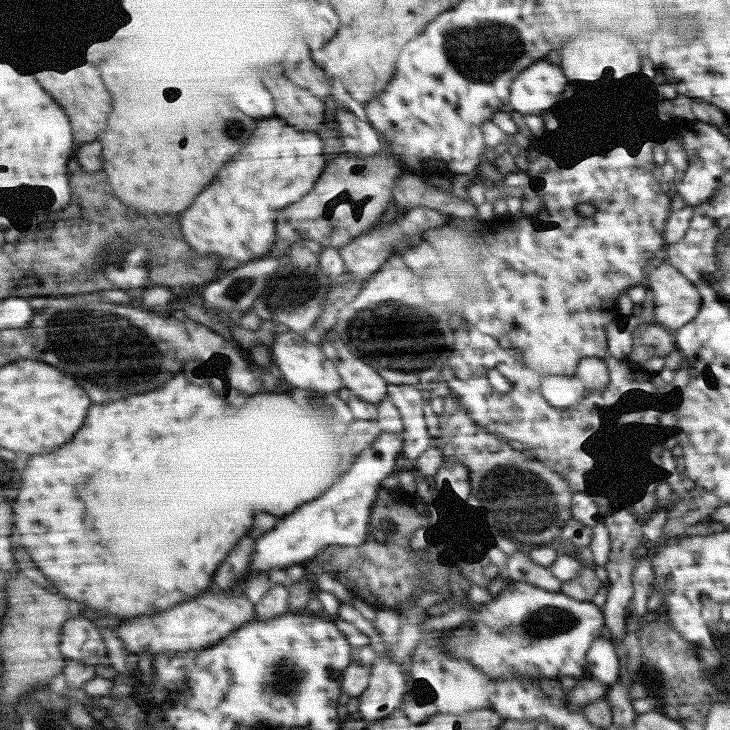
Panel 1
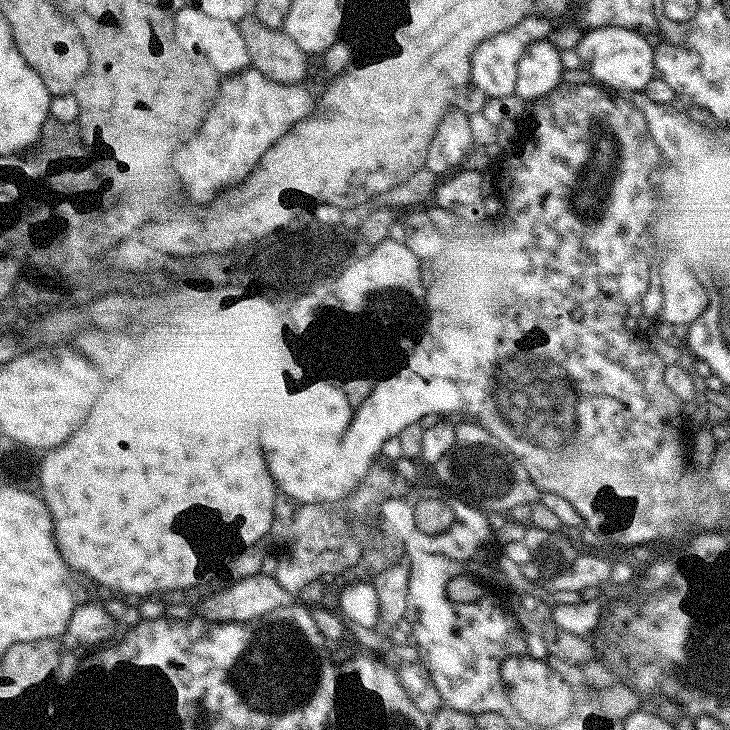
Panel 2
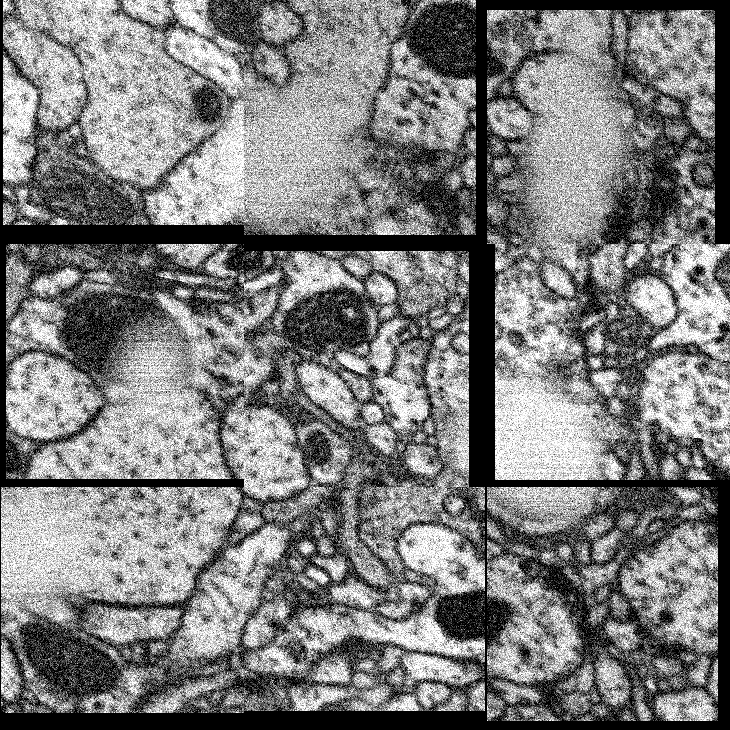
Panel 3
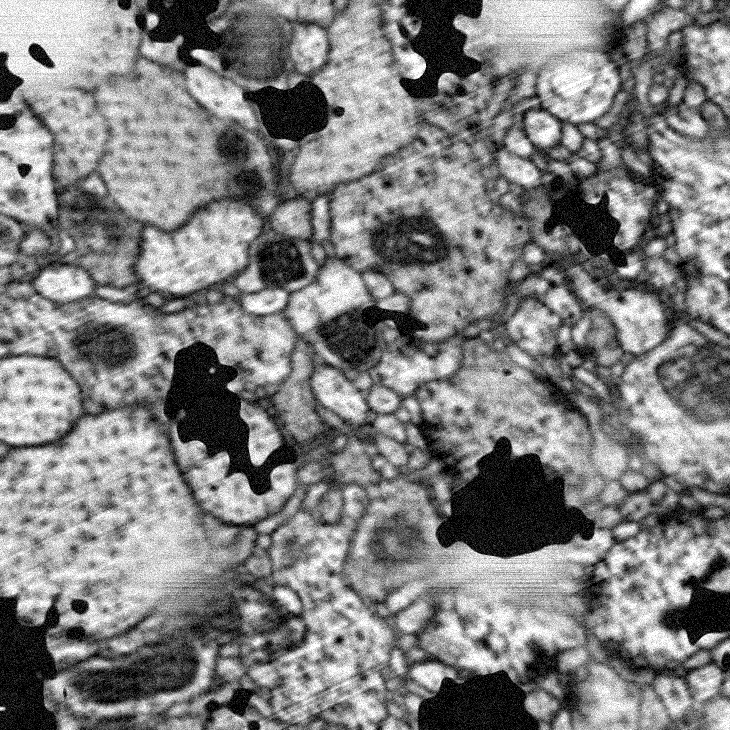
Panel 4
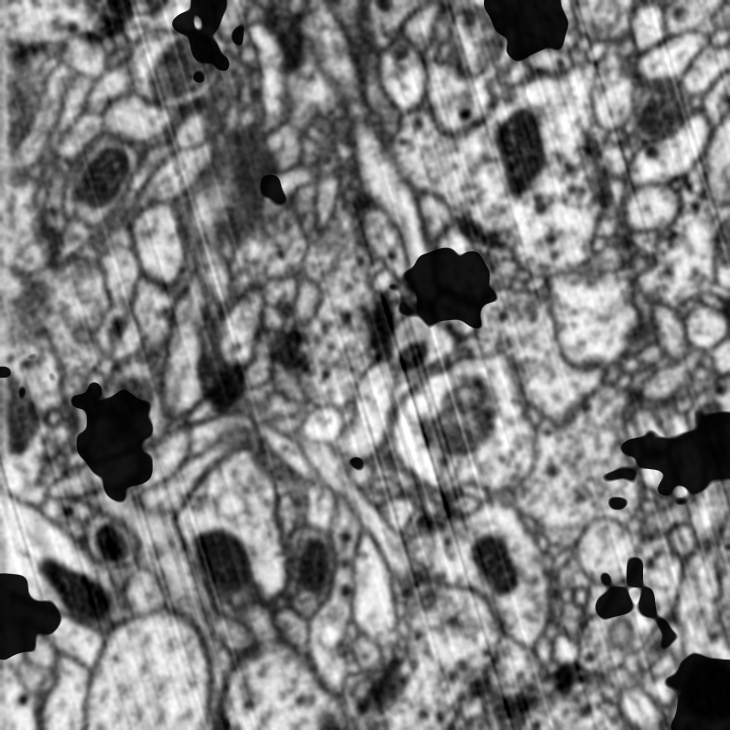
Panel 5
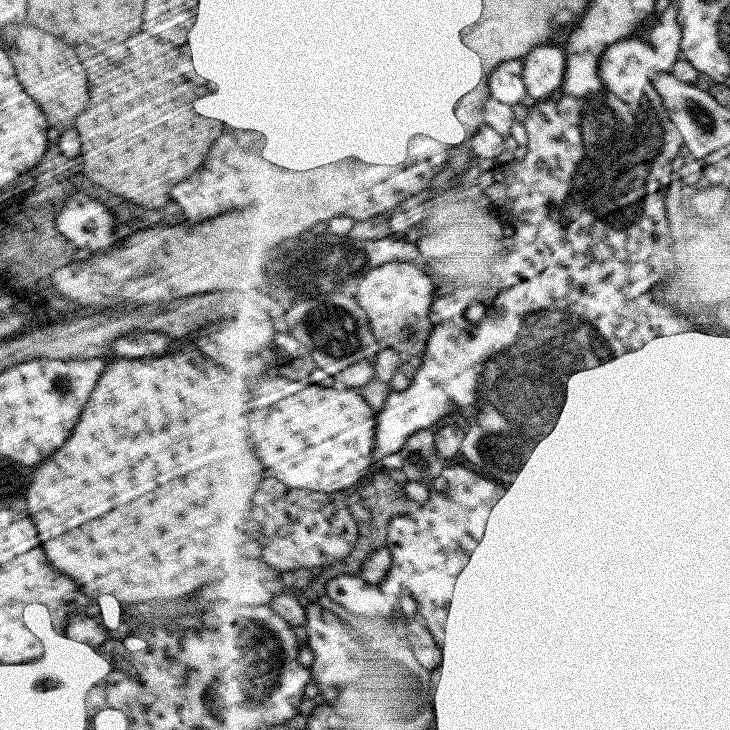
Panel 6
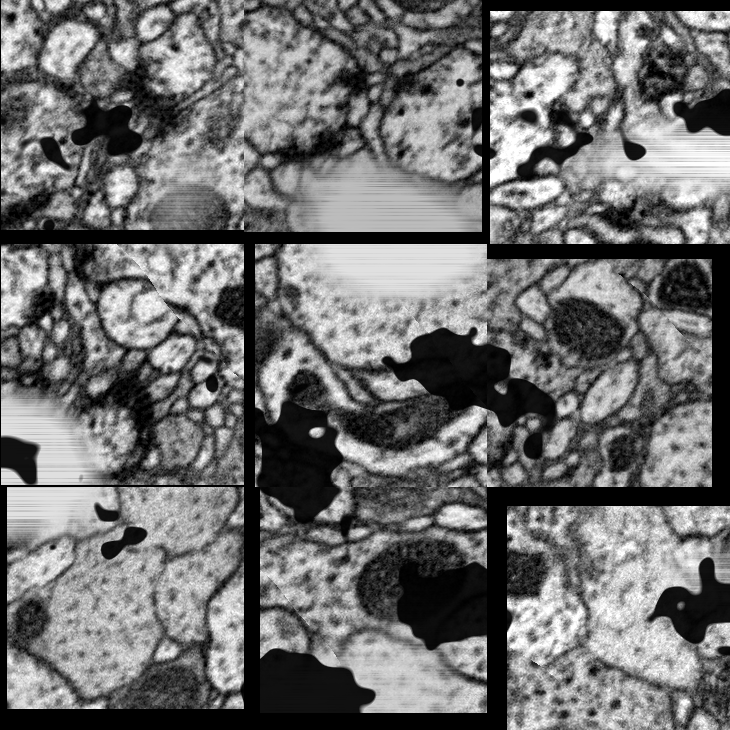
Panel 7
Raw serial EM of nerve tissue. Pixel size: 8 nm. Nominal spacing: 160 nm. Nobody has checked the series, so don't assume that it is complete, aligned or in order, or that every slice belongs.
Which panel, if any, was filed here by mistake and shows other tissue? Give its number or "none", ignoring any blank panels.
5

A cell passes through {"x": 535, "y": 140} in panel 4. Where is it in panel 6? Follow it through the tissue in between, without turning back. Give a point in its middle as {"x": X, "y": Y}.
{"x": 545, "y": 66}

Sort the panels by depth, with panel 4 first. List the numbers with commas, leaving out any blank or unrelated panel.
4, 7, 3, 1, 2, 6

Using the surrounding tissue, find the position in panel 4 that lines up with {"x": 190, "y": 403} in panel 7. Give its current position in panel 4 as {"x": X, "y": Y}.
{"x": 529, "y": 174}

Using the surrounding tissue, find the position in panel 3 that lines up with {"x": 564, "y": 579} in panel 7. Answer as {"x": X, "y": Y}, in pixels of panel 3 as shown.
{"x": 407, "y": 47}

